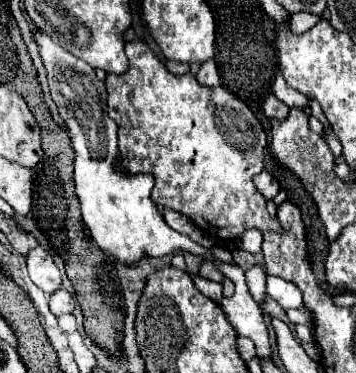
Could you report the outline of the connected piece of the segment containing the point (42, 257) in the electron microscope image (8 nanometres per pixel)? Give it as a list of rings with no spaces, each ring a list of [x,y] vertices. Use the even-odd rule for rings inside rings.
[[[43,246],[33,248],[27,254],[27,268],[29,268],[29,276],[31,280],[45,292],[45,294],[53,294],[55,290],[61,288],[61,274],[59,268],[55,266],[53,258],[47,254],[47,250]]]

